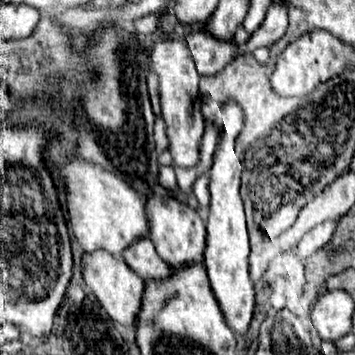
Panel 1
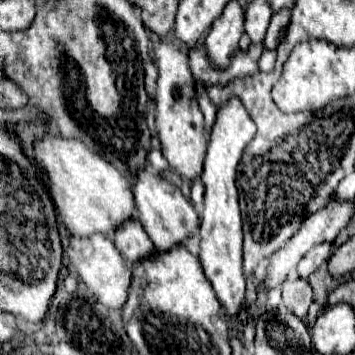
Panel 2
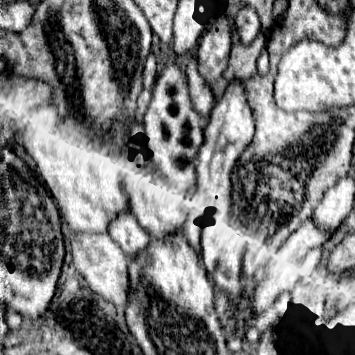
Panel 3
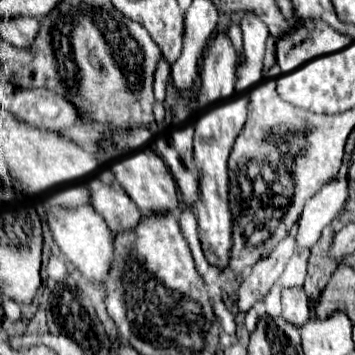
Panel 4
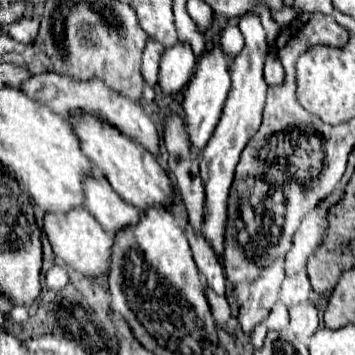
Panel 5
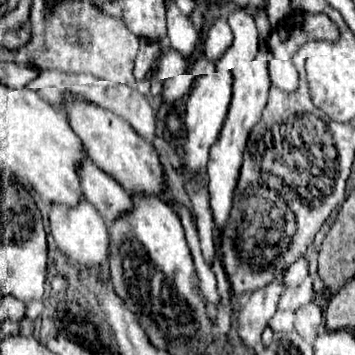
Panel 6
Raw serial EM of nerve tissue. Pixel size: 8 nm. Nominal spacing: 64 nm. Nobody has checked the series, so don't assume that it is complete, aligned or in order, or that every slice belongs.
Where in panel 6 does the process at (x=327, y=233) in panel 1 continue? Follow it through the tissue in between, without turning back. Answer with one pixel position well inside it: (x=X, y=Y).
(x=294, y=298)

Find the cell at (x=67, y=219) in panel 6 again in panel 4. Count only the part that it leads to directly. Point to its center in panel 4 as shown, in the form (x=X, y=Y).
(x=82, y=238)

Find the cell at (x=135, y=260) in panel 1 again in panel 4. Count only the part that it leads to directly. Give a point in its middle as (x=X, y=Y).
(x=113, y=203)

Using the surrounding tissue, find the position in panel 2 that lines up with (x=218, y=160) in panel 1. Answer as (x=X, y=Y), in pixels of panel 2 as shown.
(x=214, y=151)

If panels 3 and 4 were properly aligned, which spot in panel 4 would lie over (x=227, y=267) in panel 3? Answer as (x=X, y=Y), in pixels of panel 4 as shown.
(x=222, y=258)

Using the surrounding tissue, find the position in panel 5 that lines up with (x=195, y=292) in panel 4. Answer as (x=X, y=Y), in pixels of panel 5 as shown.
(x=201, y=302)

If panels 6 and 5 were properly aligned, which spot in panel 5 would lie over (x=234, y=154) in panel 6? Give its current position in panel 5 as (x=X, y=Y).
(x=228, y=154)

